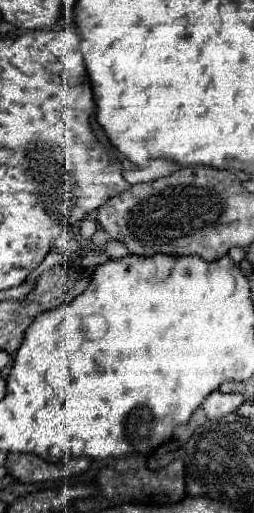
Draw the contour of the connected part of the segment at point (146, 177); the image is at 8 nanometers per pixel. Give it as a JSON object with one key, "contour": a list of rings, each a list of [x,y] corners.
{"contour":[[[152,160],[146,168],[134,168],[134,170],[128,170],[124,172],[124,178],[128,184],[138,184],[138,182],[152,182],[152,180],[158,180],[162,176],[168,176],[170,172],[178,170],[180,166],[176,164],[170,164],[166,160]]]}

